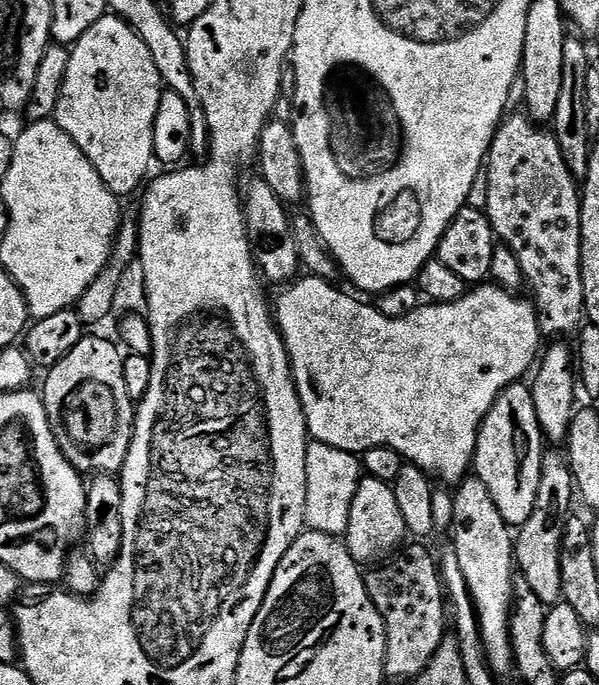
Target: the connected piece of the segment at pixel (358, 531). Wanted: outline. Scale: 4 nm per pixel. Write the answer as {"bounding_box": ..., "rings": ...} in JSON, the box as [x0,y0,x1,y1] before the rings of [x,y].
{"bounding_box":[346,475,406,566],"rings":[[[365,475],[350,506],[350,522],[346,533],[348,549],[357,564],[376,566],[387,561],[405,543],[403,540],[406,539],[406,533],[406,522],[403,521],[402,512],[398,508],[393,485],[380,481],[378,477]]]}

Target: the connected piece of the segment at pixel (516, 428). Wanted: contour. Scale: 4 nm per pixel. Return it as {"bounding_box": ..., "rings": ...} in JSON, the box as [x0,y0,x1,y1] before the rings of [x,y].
{"bounding_box":[474,382,546,526],"rings":[[[524,382],[514,383],[497,398],[492,409],[486,414],[478,434],[474,461],[475,475],[486,486],[486,490],[490,490],[490,498],[494,498],[494,506],[498,506],[498,514],[502,514],[502,518],[510,526],[524,524],[534,510],[545,451],[546,441],[540,431],[538,414],[534,410],[531,387]]]}

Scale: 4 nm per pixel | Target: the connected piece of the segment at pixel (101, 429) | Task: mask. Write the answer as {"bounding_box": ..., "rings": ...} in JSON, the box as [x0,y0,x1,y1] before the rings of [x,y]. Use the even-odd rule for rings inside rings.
{"bounding_box":[40,335,136,474],"rings":[[[83,335],[78,344],[47,371],[44,390],[40,392],[59,449],[82,474],[119,473],[132,441],[136,404],[128,395],[123,381],[123,351],[120,352],[119,345],[115,344],[100,336]]]}

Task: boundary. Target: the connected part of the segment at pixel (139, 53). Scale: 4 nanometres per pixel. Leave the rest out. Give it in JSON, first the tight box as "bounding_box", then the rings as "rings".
{"bounding_box":[54,15,161,198],"rings":[[[104,15],[90,26],[90,30],[86,30],[86,34],[82,34],[82,38],[78,38],[76,44],[71,45],[70,70],[66,70],[66,82],[58,98],[54,119],[58,127],[74,138],[78,150],[82,150],[94,170],[98,170],[98,178],[102,178],[104,185],[118,198],[125,198],[131,192],[139,193],[149,179],[148,171],[154,165],[154,114],[158,114],[161,91],[158,66],[154,66],[146,42],[142,42],[142,38],[138,38],[138,34],[134,34],[134,30],[130,30],[128,23],[119,16]]]}

